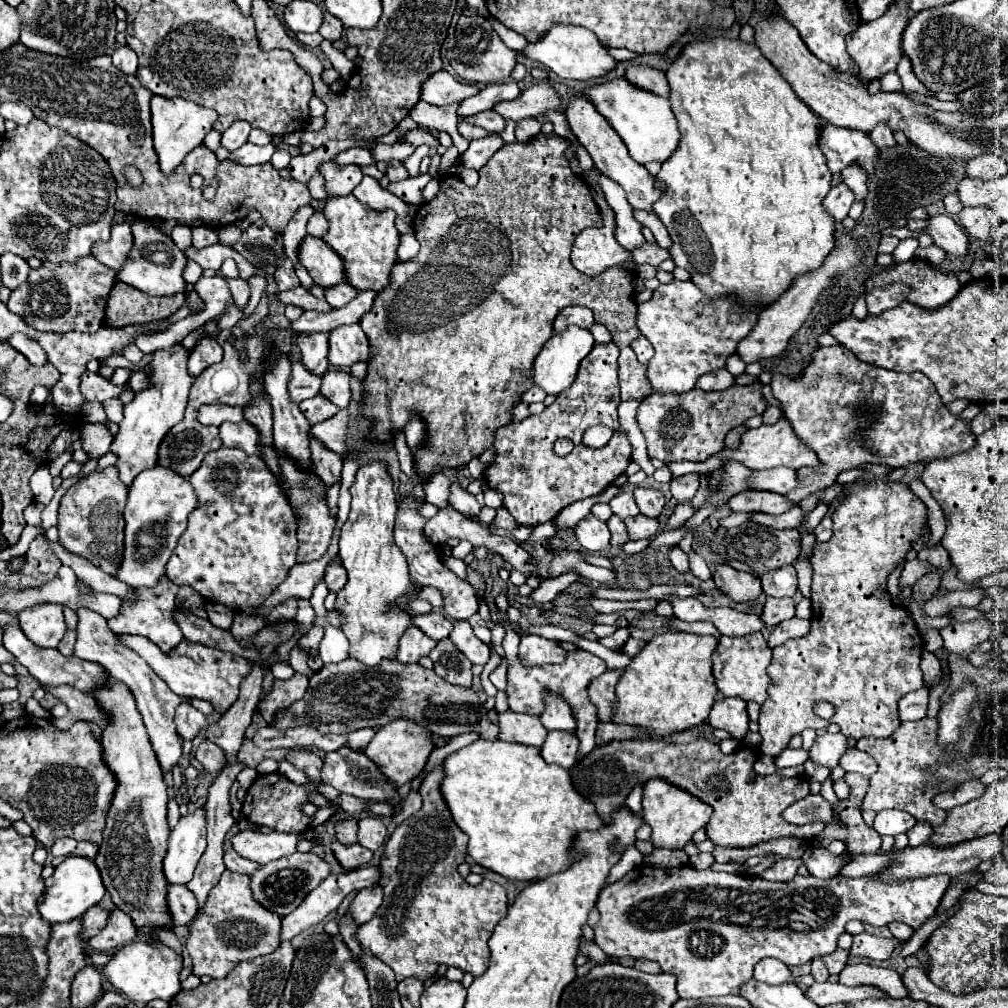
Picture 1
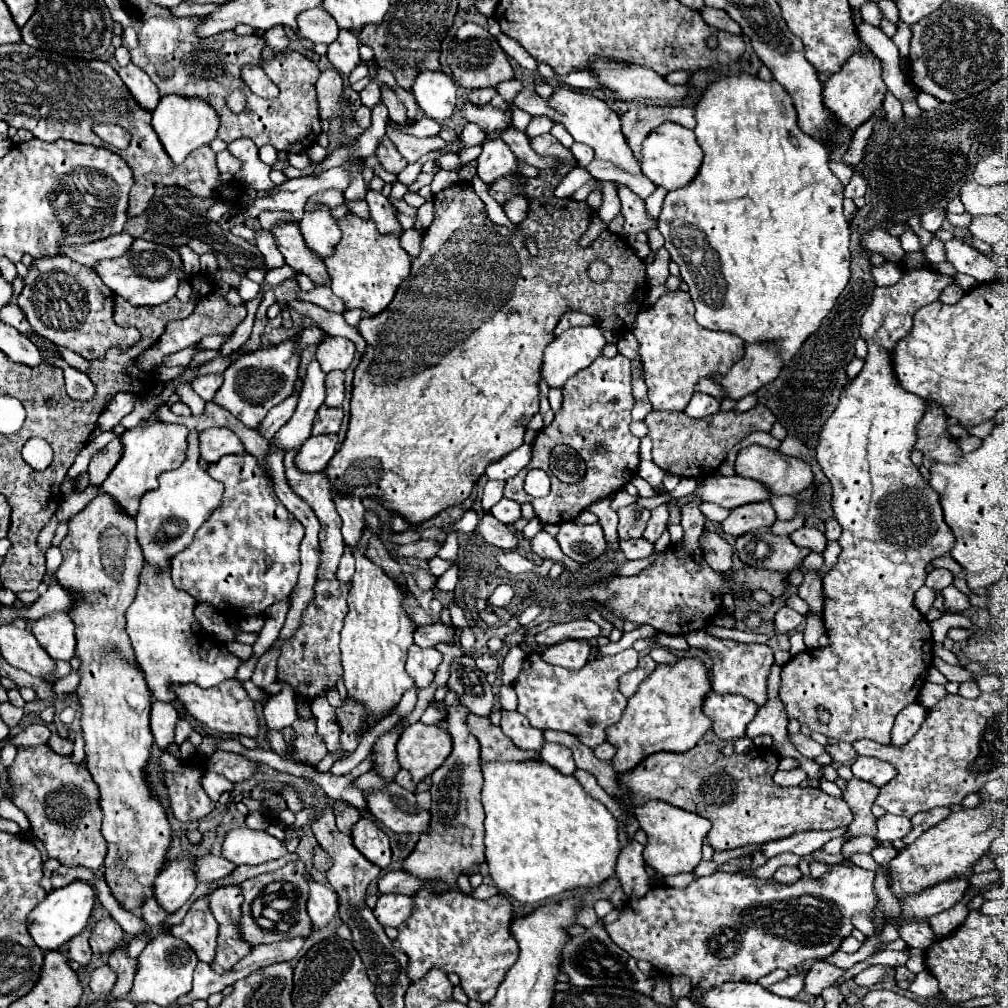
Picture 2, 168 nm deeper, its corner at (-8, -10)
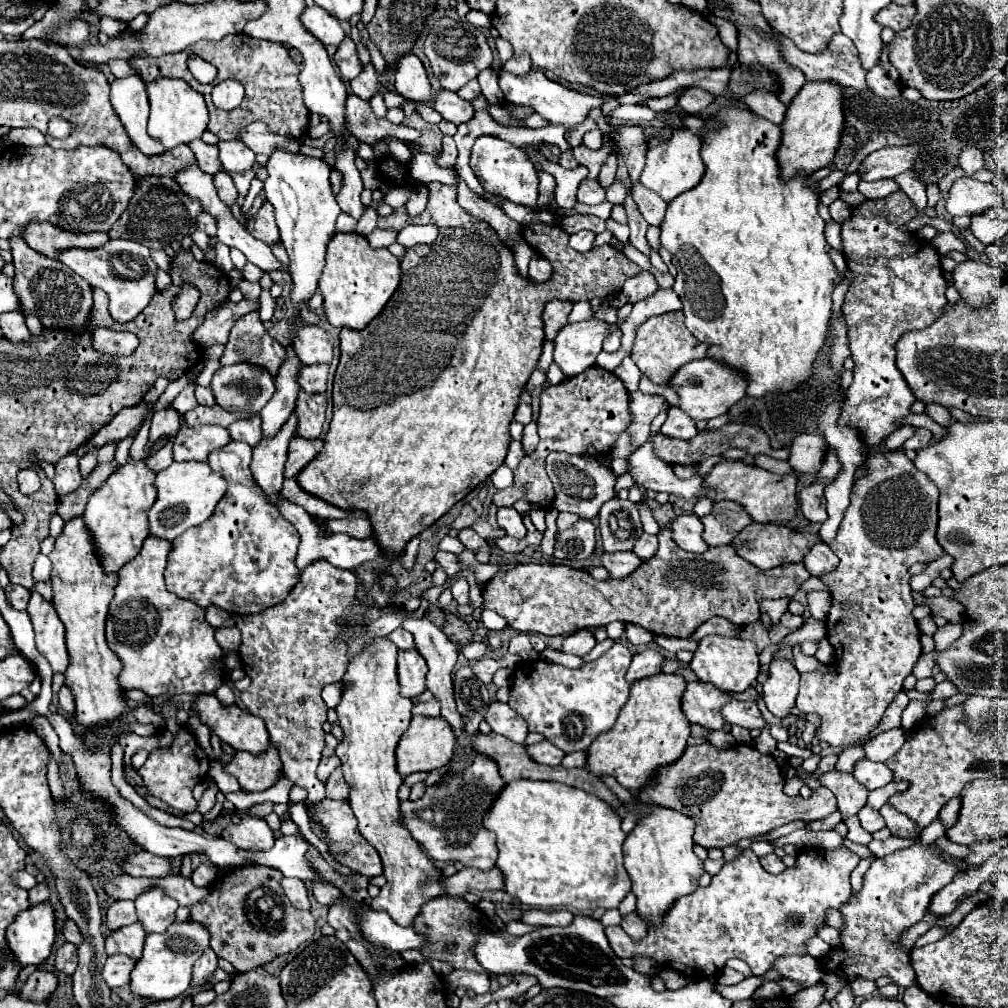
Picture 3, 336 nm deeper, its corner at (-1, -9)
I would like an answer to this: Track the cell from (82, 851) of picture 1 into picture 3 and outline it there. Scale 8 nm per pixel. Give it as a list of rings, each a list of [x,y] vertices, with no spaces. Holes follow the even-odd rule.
[[[46,881],[38,883],[38,885],[32,887],[28,893],[30,893],[30,905],[42,903],[42,901],[46,901],[46,899],[50,897],[50,889],[48,889],[48,883],[46,883]]]

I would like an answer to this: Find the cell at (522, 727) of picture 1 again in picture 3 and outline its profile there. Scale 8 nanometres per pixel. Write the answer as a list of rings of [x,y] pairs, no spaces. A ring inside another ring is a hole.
[[[492,703],[488,713],[486,713],[486,721],[492,727],[494,733],[508,737],[514,743],[524,743],[526,735],[528,735],[528,727],[524,723],[524,719],[520,719],[520,715],[516,715],[508,703]]]

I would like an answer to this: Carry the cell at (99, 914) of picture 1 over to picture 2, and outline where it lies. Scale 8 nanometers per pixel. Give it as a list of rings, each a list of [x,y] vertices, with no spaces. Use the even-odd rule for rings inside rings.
[[[85,928],[79,936],[75,936],[75,940],[67,942],[67,958],[69,962],[77,964],[77,966],[85,966],[91,960],[91,948],[89,948],[89,934],[91,930]]]

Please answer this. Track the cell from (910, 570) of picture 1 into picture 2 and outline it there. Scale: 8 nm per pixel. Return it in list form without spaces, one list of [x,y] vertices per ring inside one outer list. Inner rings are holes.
[[[933,570],[933,572],[927,574],[925,586],[929,586],[931,590],[941,592],[941,590],[947,588],[951,582],[953,582],[953,574],[951,574],[949,570]]]

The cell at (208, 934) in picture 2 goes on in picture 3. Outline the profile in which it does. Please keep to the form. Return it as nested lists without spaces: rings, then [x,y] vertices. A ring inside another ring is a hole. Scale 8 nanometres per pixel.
[[[208,947],[198,959],[198,963],[194,963],[192,987],[196,987],[196,983],[204,983],[204,979],[208,979],[208,975],[212,975],[214,969],[216,969],[216,953],[212,951],[212,947]]]

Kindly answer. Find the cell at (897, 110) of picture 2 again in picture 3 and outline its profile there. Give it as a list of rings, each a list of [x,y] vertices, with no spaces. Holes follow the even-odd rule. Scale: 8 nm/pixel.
[[[836,33],[832,37],[830,45],[826,47],[826,51],[820,53],[820,55],[804,53],[792,41],[784,39],[784,59],[788,59],[788,63],[792,67],[798,67],[806,75],[808,81],[828,81],[828,79],[832,79],[832,81],[838,81],[838,83],[842,83],[846,87],[854,87],[858,91],[870,91],[870,87],[866,83],[866,73],[868,71],[860,63],[860,57],[856,53],[856,45],[844,33]]]

